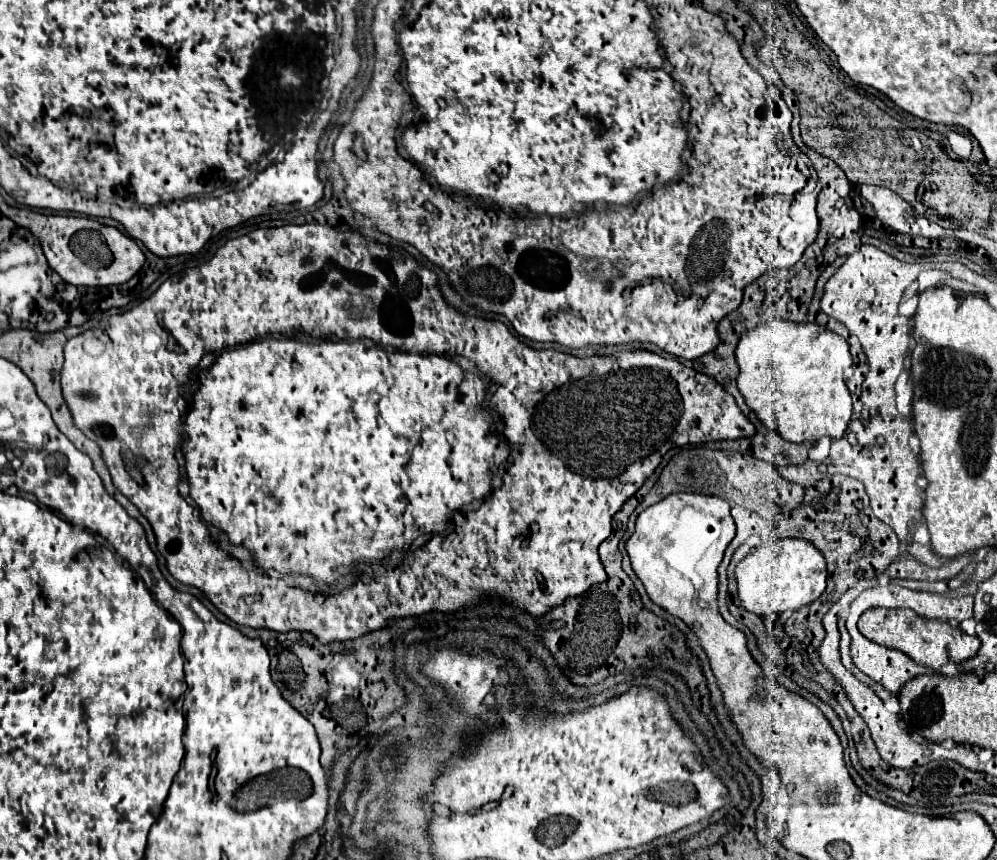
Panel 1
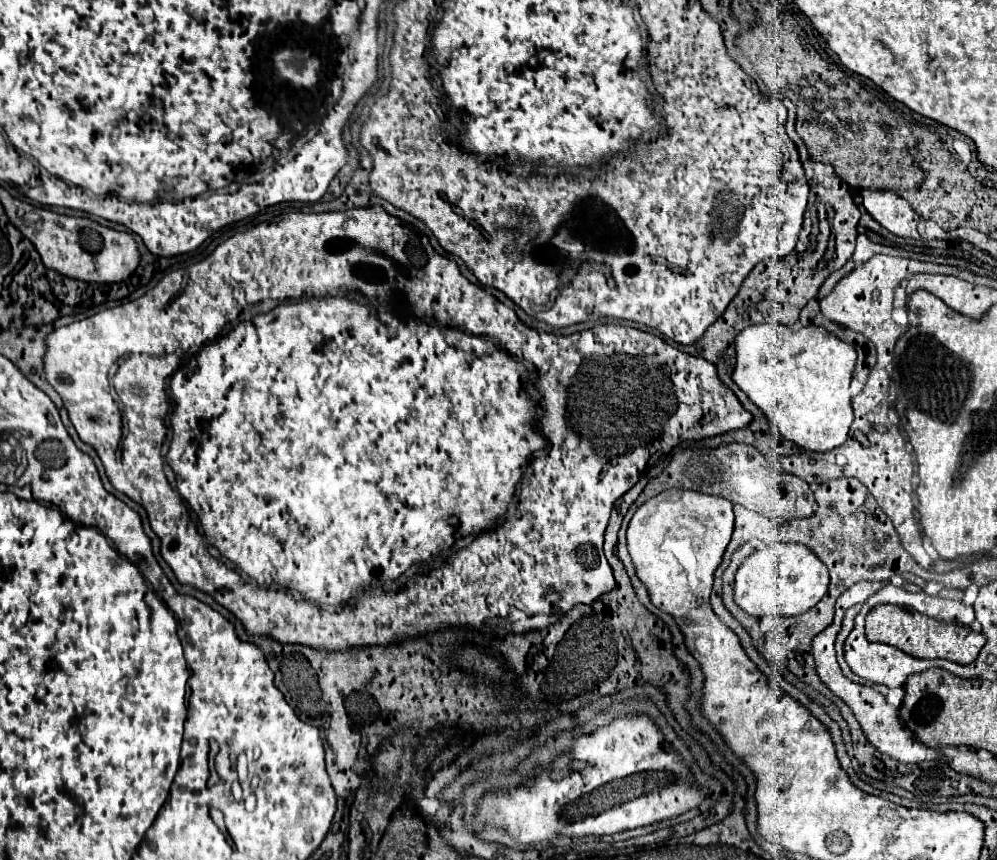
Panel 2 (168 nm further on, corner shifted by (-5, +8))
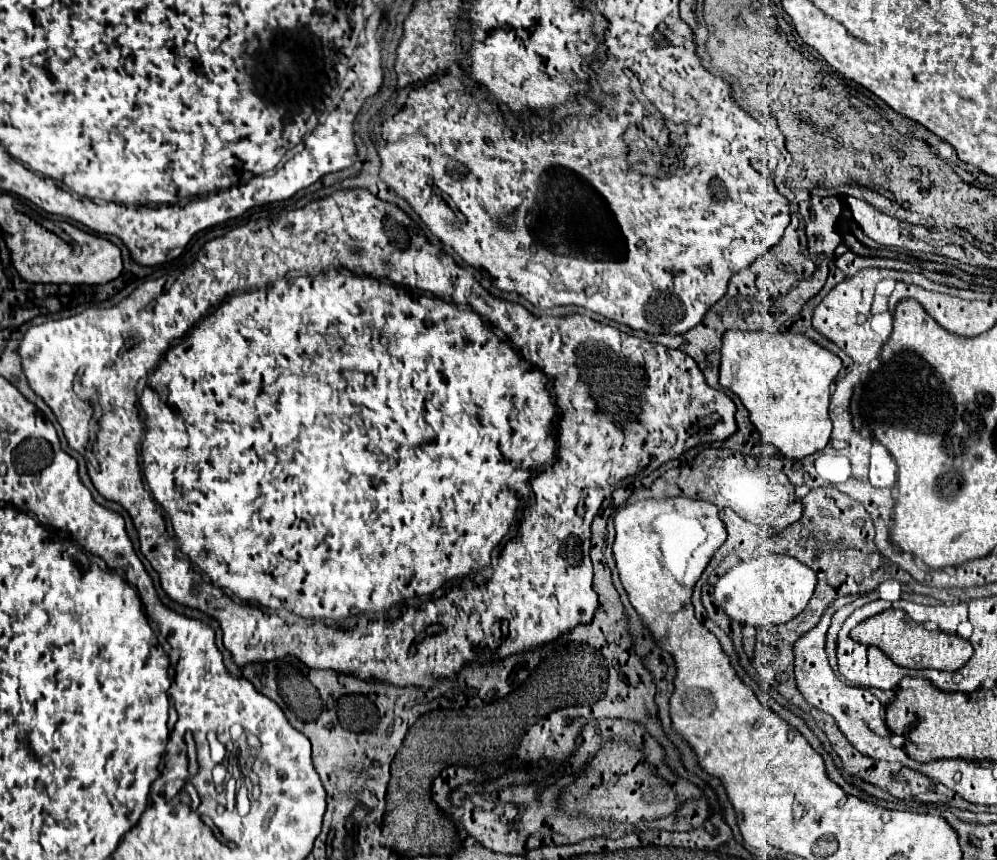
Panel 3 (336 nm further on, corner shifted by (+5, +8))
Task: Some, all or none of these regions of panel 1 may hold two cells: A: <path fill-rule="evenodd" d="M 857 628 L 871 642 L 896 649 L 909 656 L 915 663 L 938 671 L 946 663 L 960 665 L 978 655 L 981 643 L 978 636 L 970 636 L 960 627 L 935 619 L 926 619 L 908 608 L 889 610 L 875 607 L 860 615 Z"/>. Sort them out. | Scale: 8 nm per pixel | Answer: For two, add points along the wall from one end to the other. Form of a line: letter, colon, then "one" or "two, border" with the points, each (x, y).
A: one

